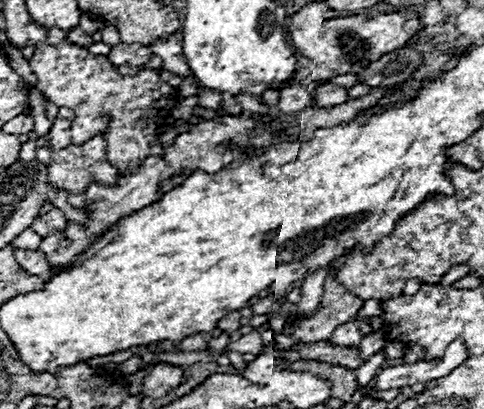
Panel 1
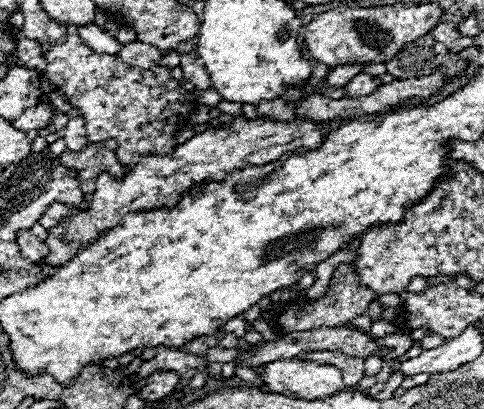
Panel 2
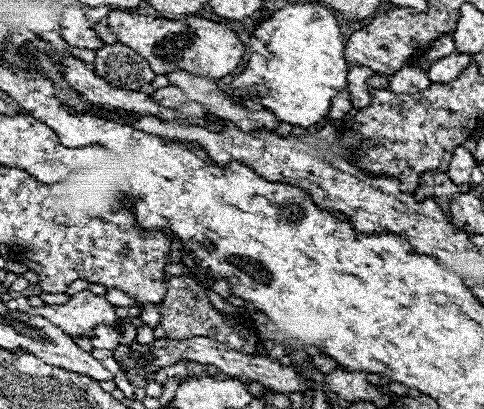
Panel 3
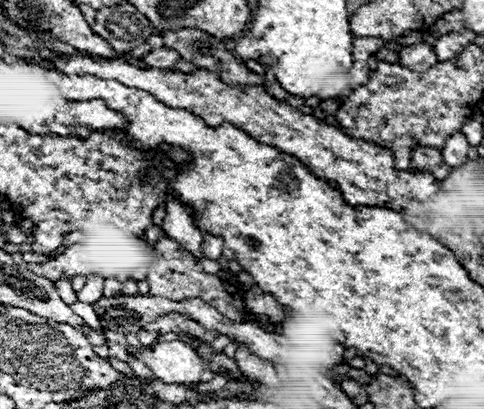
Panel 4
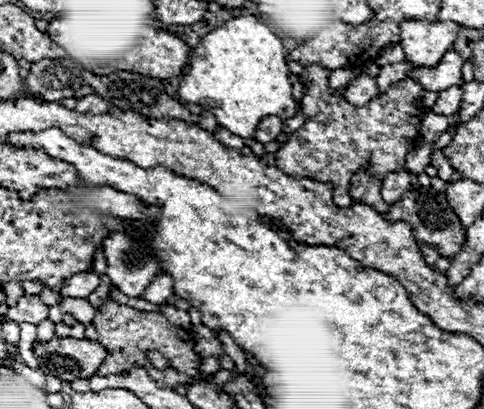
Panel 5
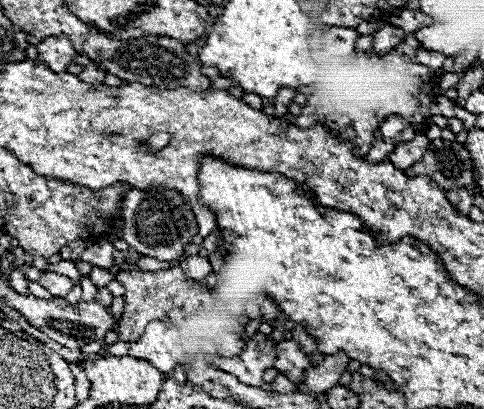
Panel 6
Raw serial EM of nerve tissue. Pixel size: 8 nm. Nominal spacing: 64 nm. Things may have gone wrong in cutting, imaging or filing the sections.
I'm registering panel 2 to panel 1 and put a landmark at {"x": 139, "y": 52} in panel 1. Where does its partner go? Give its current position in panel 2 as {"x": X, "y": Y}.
{"x": 155, "y": 55}

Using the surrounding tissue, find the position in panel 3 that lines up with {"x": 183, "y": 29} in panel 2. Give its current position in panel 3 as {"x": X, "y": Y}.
{"x": 361, "y": 55}

